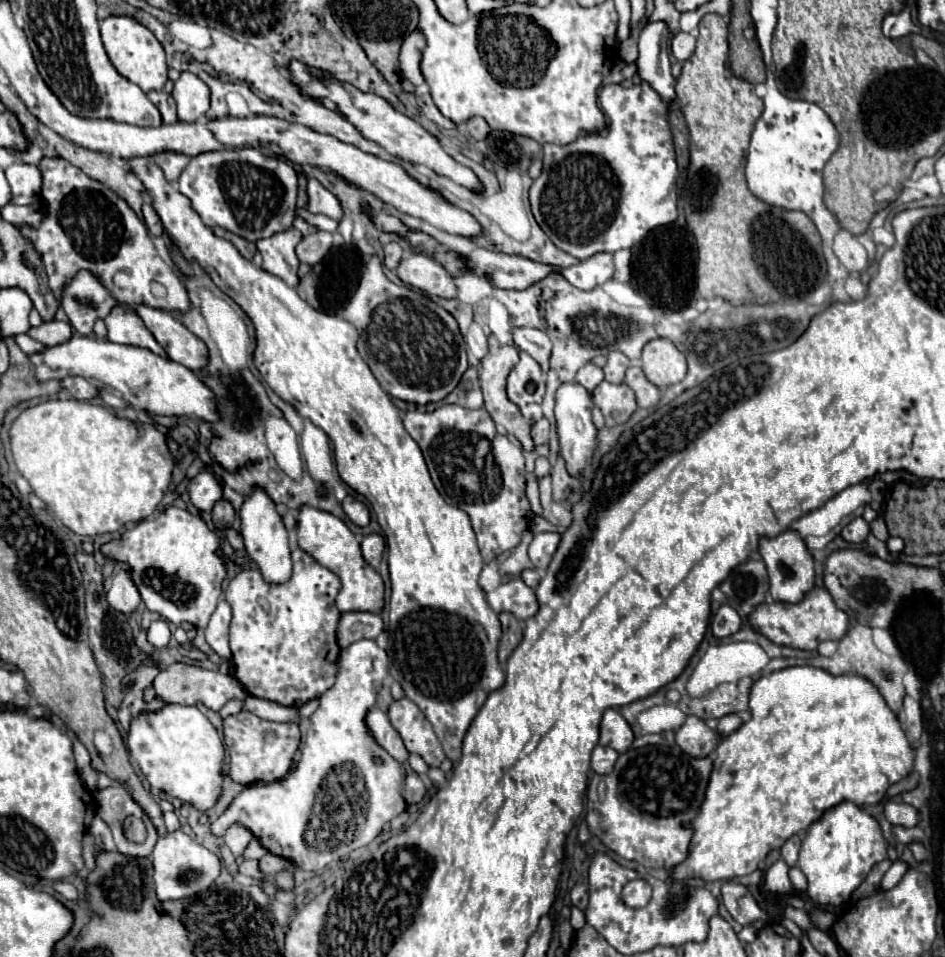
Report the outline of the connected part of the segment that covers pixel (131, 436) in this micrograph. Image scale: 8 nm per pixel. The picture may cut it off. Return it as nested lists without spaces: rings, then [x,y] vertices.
[[[69,399],[69,401],[45,401],[45,403],[39,403],[35,407],[27,407],[13,421],[13,425],[9,429],[9,439],[11,439],[11,451],[13,451],[13,459],[15,459],[17,471],[29,481],[33,493],[55,513],[55,517],[61,519],[61,523],[65,527],[69,527],[73,533],[77,533],[77,535],[89,535],[89,537],[93,537],[93,535],[101,535],[101,533],[113,533],[113,531],[121,529],[125,523],[135,523],[135,521],[141,521],[141,519],[151,517],[153,511],[155,511],[155,507],[163,499],[163,491],[171,483],[173,455],[171,455],[171,451],[167,447],[165,437],[153,425],[147,425],[147,423],[131,423],[127,419],[117,419],[105,407],[93,405],[89,401],[75,401],[75,399]]]

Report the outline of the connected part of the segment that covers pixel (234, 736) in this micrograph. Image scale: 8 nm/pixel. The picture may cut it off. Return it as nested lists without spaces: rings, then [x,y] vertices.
[[[241,711],[223,721],[223,741],[229,751],[229,767],[225,763],[223,777],[229,775],[235,783],[251,785],[257,781],[271,783],[287,775],[293,763],[293,755],[301,743],[301,731],[297,723],[273,723]]]

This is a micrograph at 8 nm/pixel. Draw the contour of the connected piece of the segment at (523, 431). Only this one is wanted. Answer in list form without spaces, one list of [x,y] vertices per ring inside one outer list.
[[[489,337],[489,353],[481,359],[481,375],[479,375],[479,383],[481,383],[481,391],[483,391],[483,397],[485,397],[485,409],[489,411],[491,419],[495,421],[497,429],[501,431],[509,431],[511,435],[515,435],[523,449],[525,451],[531,451],[533,449],[533,439],[529,435],[529,423],[523,419],[519,407],[515,403],[509,401],[507,393],[505,393],[505,381],[507,381],[507,375],[509,371],[517,365],[517,359],[519,359],[519,351],[515,347],[509,347],[509,345],[503,345],[497,341],[497,337]]]

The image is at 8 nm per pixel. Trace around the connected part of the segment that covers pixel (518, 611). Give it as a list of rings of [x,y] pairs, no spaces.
[[[521,579],[499,585],[487,593],[487,603],[495,613],[513,613],[519,621],[525,621],[537,613],[537,597],[531,587]]]

